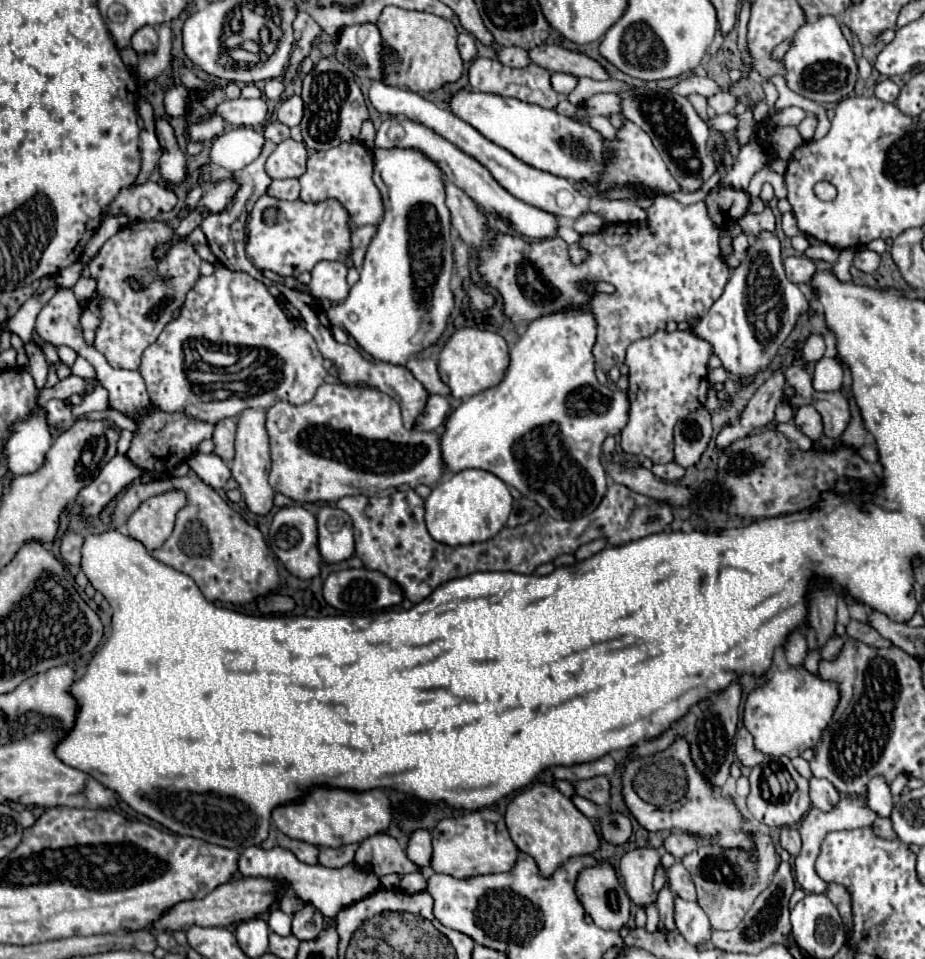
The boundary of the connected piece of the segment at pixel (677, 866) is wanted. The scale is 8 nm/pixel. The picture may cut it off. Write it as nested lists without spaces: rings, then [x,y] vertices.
[[[675,862],[671,868],[667,868],[667,876],[669,876],[669,886],[677,896],[685,900],[695,900],[695,886],[691,874],[687,872],[687,868],[683,868],[681,862]]]

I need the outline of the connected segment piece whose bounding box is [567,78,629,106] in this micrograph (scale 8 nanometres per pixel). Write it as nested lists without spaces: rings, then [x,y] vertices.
[[[581,78],[579,84],[575,86],[575,90],[567,96],[571,104],[583,104],[583,100],[589,100],[591,96],[599,94],[599,92],[615,92],[615,90],[625,90],[629,88],[629,84],[623,84],[619,80],[605,80],[605,82],[597,82],[591,78]]]

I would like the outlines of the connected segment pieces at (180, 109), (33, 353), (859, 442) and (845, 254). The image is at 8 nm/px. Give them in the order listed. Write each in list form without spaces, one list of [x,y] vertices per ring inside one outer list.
[[[175,86],[165,92],[165,114],[169,118],[181,118],[187,114],[187,96],[189,90],[185,86]]]
[[[27,342],[25,350],[29,356],[29,372],[35,378],[35,386],[37,390],[43,390],[47,382],[47,374],[49,374],[49,364],[45,360],[45,354],[41,352],[41,348],[35,342]]]
[[[849,398],[849,402],[851,402],[851,416],[853,416],[853,418],[851,418],[851,424],[849,424],[847,432],[843,434],[841,442],[843,442],[843,444],[851,444],[851,448],[859,450],[859,448],[863,446],[863,440],[865,440],[865,426],[863,426],[863,422],[861,422],[859,408],[855,406],[855,400]]]
[[[843,250],[839,254],[839,262],[833,266],[833,274],[837,276],[839,282],[851,282],[851,274],[849,274],[849,250]]]

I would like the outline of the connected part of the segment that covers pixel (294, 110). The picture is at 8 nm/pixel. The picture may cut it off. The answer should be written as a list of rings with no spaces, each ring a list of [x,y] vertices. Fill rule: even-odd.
[[[301,96],[287,98],[277,110],[277,118],[279,118],[279,122],[283,122],[289,128],[299,126],[299,122],[303,118],[303,100],[301,100]]]

